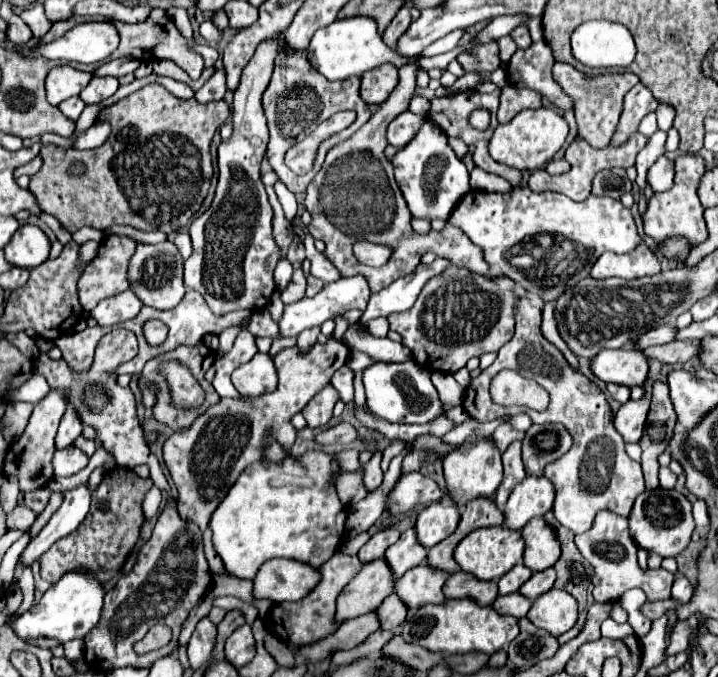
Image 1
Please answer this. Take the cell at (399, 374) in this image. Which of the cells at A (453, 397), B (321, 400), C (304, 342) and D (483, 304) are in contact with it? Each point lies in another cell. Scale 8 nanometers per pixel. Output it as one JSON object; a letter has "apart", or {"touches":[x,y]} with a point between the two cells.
{"A":{"touches":[437,394]},"B":"apart","C":"apart","D":{"touches":[421,367]}}

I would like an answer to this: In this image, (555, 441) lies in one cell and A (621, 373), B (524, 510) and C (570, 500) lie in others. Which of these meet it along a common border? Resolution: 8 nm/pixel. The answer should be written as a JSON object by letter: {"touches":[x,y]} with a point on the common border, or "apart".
{"A":"apart","B":{"touches":[535,475]},"C":{"touches":[568,431]}}

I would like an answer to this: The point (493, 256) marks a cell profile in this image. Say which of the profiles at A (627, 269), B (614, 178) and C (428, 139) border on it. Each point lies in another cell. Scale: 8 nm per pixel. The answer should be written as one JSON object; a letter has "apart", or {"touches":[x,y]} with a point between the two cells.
{"A":{"touches":[618,253]},"B":{"touches":[605,195]},"C":{"touches":[457,203]}}

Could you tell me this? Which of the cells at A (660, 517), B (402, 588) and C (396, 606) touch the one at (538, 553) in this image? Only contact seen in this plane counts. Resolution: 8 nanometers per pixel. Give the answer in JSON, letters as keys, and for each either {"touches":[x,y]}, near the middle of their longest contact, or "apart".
{"A":"apart","B":"apart","C":"apart"}

